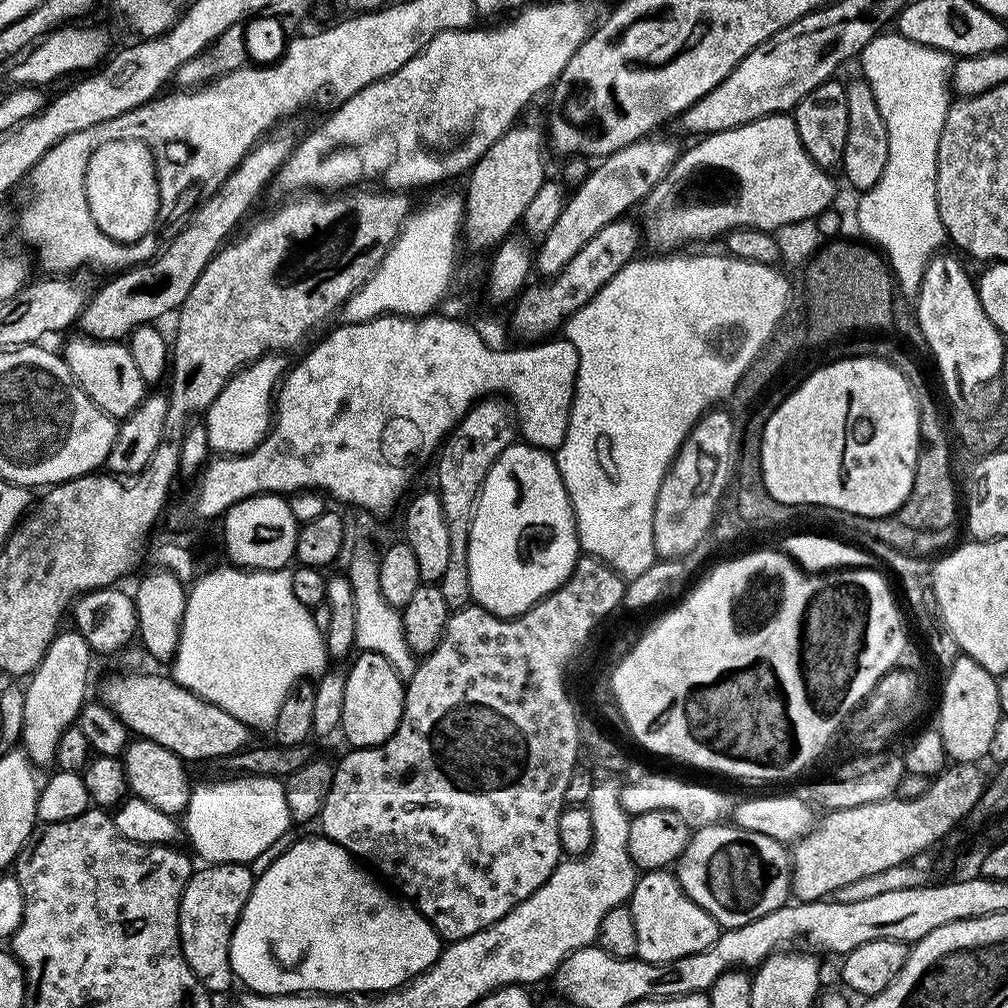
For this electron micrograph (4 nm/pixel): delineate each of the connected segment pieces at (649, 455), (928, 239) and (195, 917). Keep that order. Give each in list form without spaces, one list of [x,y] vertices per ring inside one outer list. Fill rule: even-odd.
[[[652,254],[649,260],[637,258],[631,260],[626,267],[618,270],[598,294],[573,314],[566,322],[566,338],[578,350],[578,374],[576,375],[576,393],[570,410],[570,426],[566,426],[566,438],[562,446],[555,449],[556,468],[562,474],[562,482],[566,486],[566,494],[572,503],[572,513],[576,519],[576,536],[580,539],[580,547],[587,555],[596,556],[602,562],[620,573],[625,578],[631,578],[649,570],[658,560],[654,546],[654,530],[658,513],[656,503],[662,500],[660,487],[662,478],[666,478],[672,459],[680,452],[684,439],[690,434],[692,427],[704,417],[705,412],[715,409],[719,400],[724,400],[735,393],[744,376],[744,371],[751,366],[756,355],[768,345],[769,338],[779,326],[780,319],[789,311],[788,280],[771,264],[759,264],[756,261],[740,260],[736,256],[680,256],[684,254]],[[727,328],[737,328],[740,331],[740,341],[733,352],[719,352],[712,339]]]
[[[885,30],[879,36],[873,38],[859,54],[858,63],[862,71],[863,79],[867,80],[870,90],[874,90],[874,102],[878,102],[878,110],[882,114],[882,122],[886,122],[886,134],[890,138],[890,158],[886,158],[886,170],[882,170],[882,178],[878,178],[878,182],[874,187],[867,189],[863,193],[864,196],[856,204],[856,220],[860,223],[860,228],[869,236],[871,243],[886,257],[887,263],[891,267],[891,273],[898,285],[899,291],[902,293],[909,292],[915,294],[920,291],[920,283],[922,282],[922,274],[926,270],[926,266],[931,262],[933,256],[941,251],[940,248],[946,244],[946,237],[944,235],[944,227],[942,226],[942,218],[938,214],[938,202],[936,201],[936,189],[938,187],[938,169],[936,163],[938,162],[938,138],[942,134],[942,126],[946,122],[946,114],[948,113],[948,106],[950,103],[950,77],[954,67],[954,58],[949,52],[943,52],[937,48],[930,46],[922,46],[910,42],[901,36],[895,30]]]
[[[208,864],[193,871],[180,899],[180,945],[190,970],[209,994],[228,992],[234,985],[230,942],[236,923],[252,893],[253,869],[246,864]]]

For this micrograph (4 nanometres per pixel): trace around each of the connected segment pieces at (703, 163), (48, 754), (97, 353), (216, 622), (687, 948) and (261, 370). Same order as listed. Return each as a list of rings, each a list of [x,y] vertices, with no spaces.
[[[791,115],[764,116],[749,124],[714,132],[697,140],[700,141],[693,148],[685,147],[681,151],[674,166],[670,166],[670,170],[642,201],[642,236],[656,247],[653,249],[680,250],[691,240],[720,238],[734,228],[760,228],[771,233],[787,223],[815,220],[836,204],[835,182],[828,177],[831,175],[825,169],[814,163],[810,154],[806,154]]]
[[[74,628],[62,630],[47,648],[42,662],[31,673],[22,702],[20,702],[21,745],[33,765],[51,765],[56,758],[58,742],[66,729],[73,727],[76,716],[86,702],[86,686],[90,662],[94,653],[87,637]]]
[[[87,334],[72,336],[62,347],[68,369],[84,393],[116,420],[125,419],[139,406],[146,395],[146,384],[138,372],[127,343],[96,340]]]
[[[225,567],[206,573],[187,589],[184,621],[170,672],[174,681],[183,688],[190,689],[204,700],[214,702],[214,706],[221,706],[222,710],[234,714],[234,718],[244,724],[256,730],[262,726],[268,728],[277,717],[286,694],[290,694],[292,688],[309,678],[323,676],[329,667],[330,657],[324,646],[324,633],[318,630],[318,626],[314,626],[311,609],[302,606],[302,602],[294,598],[291,571]]]
[[[648,870],[637,879],[630,899],[634,930],[638,933],[636,956],[651,964],[674,962],[690,954],[705,952],[722,931],[716,919],[684,893],[668,870]]]
[[[280,354],[259,356],[241,368],[218,394],[206,413],[208,447],[216,454],[239,454],[254,450],[264,441],[274,419],[274,393],[285,375],[286,363]]]

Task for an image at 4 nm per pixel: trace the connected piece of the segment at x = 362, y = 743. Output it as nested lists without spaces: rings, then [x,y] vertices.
[[[360,652],[352,662],[352,669],[347,669],[344,678],[346,694],[340,728],[352,748],[372,748],[375,744],[386,742],[390,734],[396,732],[404,709],[406,684],[398,678],[394,666],[390,666],[382,654]]]

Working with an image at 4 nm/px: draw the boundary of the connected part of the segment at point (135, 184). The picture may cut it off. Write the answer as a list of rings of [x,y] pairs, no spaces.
[[[130,137],[110,138],[91,155],[84,180],[88,209],[107,238],[132,243],[144,237],[159,219],[156,164],[146,143]]]

